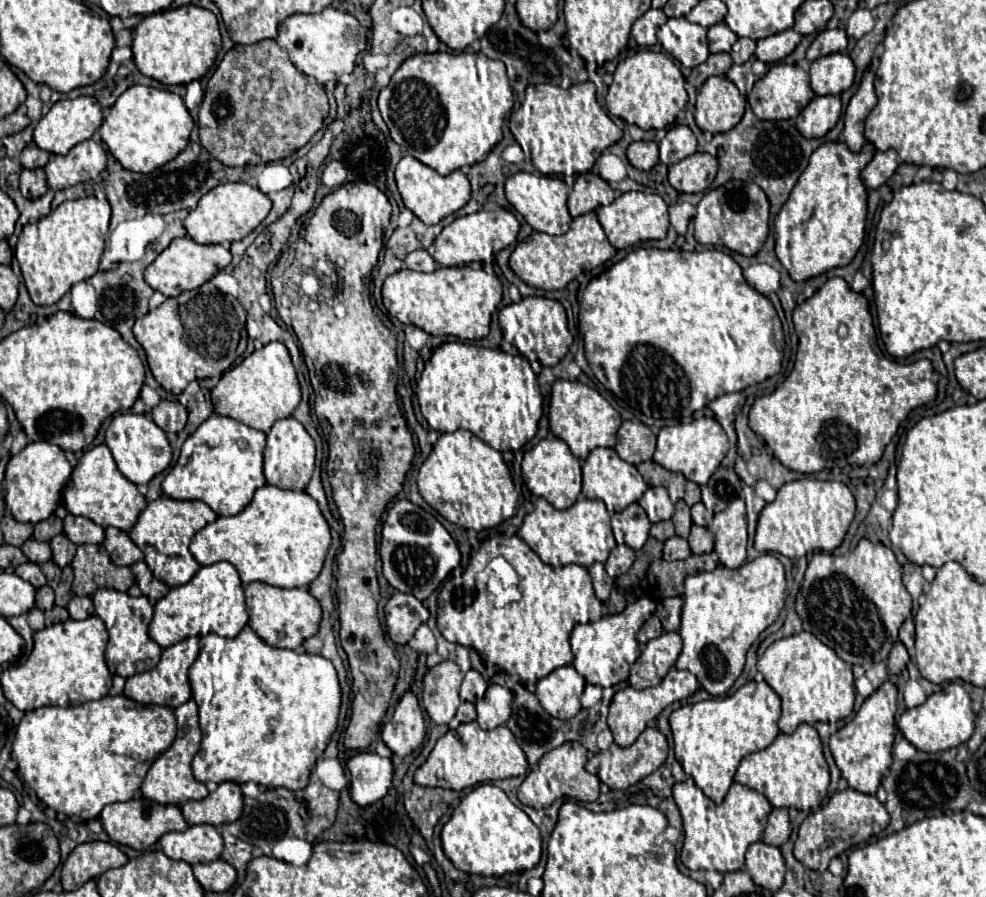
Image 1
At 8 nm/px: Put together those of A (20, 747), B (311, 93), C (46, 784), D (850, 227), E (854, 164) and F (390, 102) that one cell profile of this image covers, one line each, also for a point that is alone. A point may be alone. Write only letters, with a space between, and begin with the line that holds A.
A C
B
D E
F

